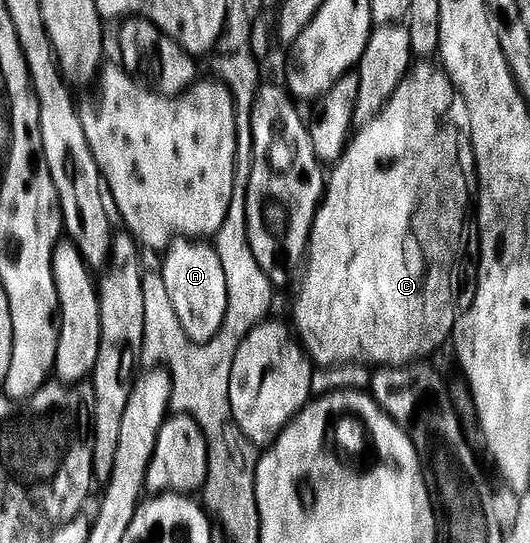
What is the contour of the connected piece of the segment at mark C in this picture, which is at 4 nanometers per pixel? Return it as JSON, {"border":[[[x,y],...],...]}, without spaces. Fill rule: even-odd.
{"border":[[[423,60],[412,65],[401,80],[397,92],[385,105],[383,111],[369,124],[358,127],[348,141],[339,161],[325,182],[323,201],[315,214],[311,239],[307,245],[307,257],[303,283],[295,294],[293,302],[292,327],[297,331],[306,353],[323,366],[337,364],[365,364],[370,368],[406,368],[420,360],[427,360],[434,350],[448,345],[457,321],[455,310],[455,261],[459,258],[459,245],[463,242],[463,225],[467,222],[467,205],[473,202],[473,179],[476,177],[475,152],[471,149],[471,117],[462,97],[457,93],[455,83],[447,77],[447,71],[438,65],[430,66]]]}

